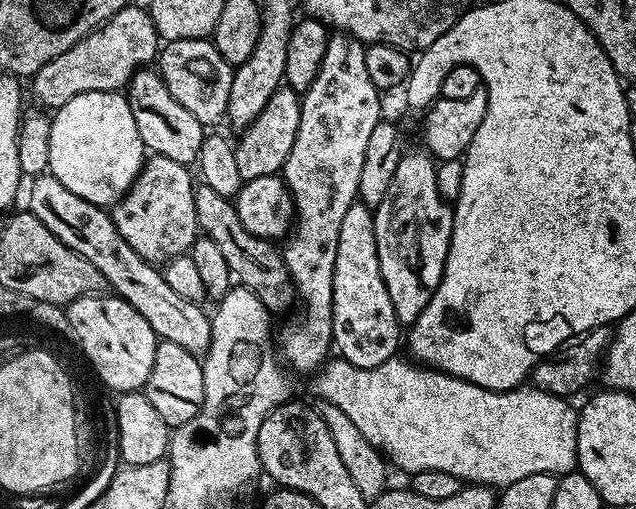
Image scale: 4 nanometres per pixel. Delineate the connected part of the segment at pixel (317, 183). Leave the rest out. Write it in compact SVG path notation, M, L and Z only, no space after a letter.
M330 34L323 65L319 67L315 81L311 81L309 88L301 95L299 133L295 133L295 145L291 145L291 153L287 153L283 168L283 178L289 186L289 192L293 194L295 208L295 226L292 228L291 237L284 240L283 256L296 288L301 317L295 318L282 335L280 332L279 353L287 367L289 365L301 373L316 372L326 362L330 354L328 351L333 347L333 274L339 229L343 225L347 209L351 209L351 205L358 198L359 173L363 173L363 152L367 150L371 129L375 129L375 125L383 119L382 96L371 81L371 76L367 74L365 49L366 44L353 35Z

